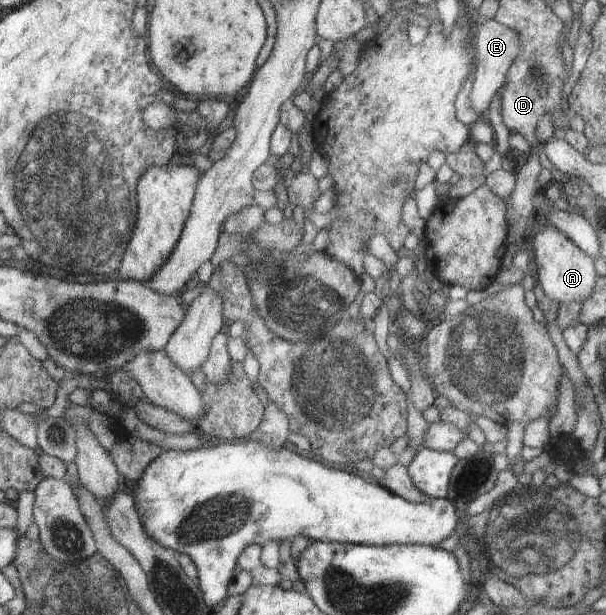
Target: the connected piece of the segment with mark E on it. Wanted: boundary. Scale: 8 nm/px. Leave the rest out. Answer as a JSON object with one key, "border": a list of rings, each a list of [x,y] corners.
{"border":[[[495,19],[483,20],[477,27],[474,36],[475,45],[475,80],[471,87],[470,109],[473,109],[479,118],[486,118],[493,97],[499,92],[505,83],[509,67],[521,53],[521,41],[513,29],[509,29],[495,21]]]}

